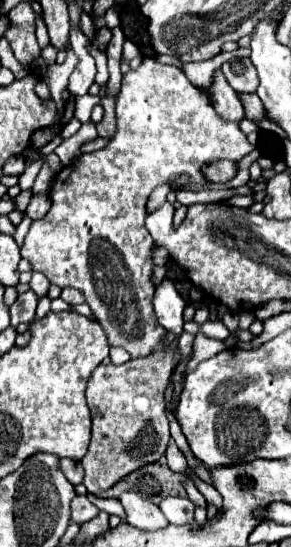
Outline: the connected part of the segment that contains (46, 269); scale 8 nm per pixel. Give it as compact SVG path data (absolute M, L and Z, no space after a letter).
M143 58L139 68L123 76L121 94L117 96L117 134L111 138L109 146L91 154L81 154L57 174L49 192L53 202L51 210L43 218L33 220L21 256L31 262L35 272L43 272L51 284L59 288L71 286L83 292L95 318L105 328L111 346L125 348L131 358L149 356L165 348L165 344L161 344L165 328L157 324L151 304L155 286L151 282L153 238L145 230L147 198L153 188L171 184L175 174L187 174L191 178L187 188L201 190L207 184L207 178L201 174L205 162L241 160L251 150L255 148L247 142L239 124L219 118L209 94L195 88L179 68Z

